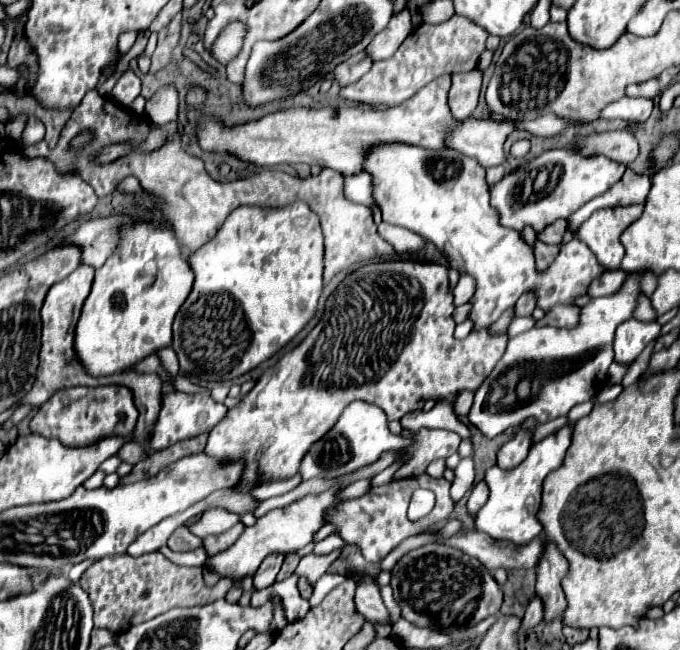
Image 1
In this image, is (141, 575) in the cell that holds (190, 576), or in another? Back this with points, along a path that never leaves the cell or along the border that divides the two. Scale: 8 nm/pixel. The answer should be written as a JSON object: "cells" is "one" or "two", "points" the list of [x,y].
{"cells":"one","points":[[143,571]]}

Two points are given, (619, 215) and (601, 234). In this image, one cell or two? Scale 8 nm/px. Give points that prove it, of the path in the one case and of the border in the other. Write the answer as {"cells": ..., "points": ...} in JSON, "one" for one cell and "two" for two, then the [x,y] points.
{"cells":"one","points":[[614,222]]}

